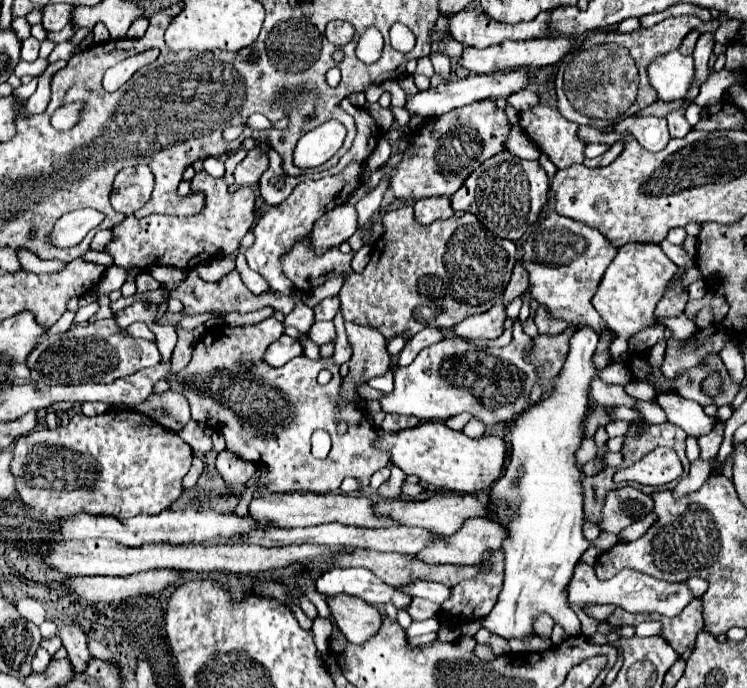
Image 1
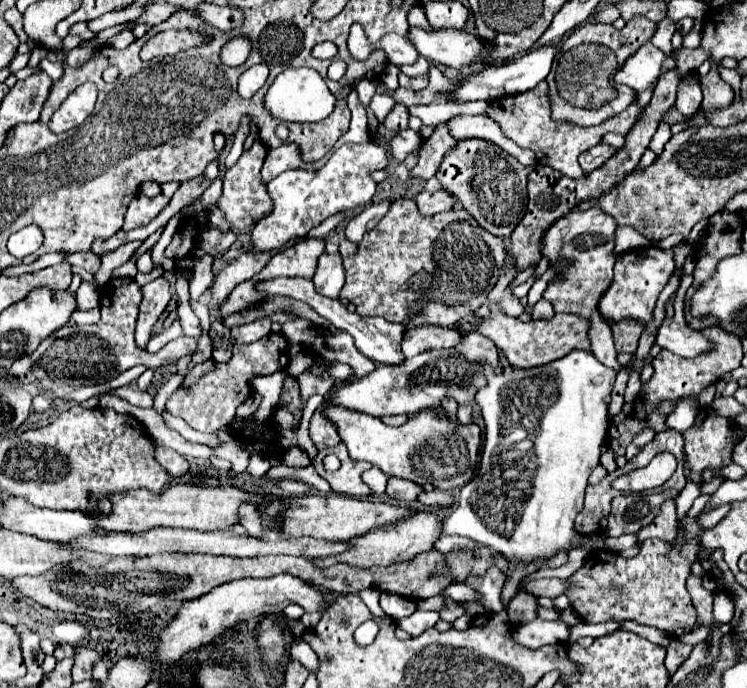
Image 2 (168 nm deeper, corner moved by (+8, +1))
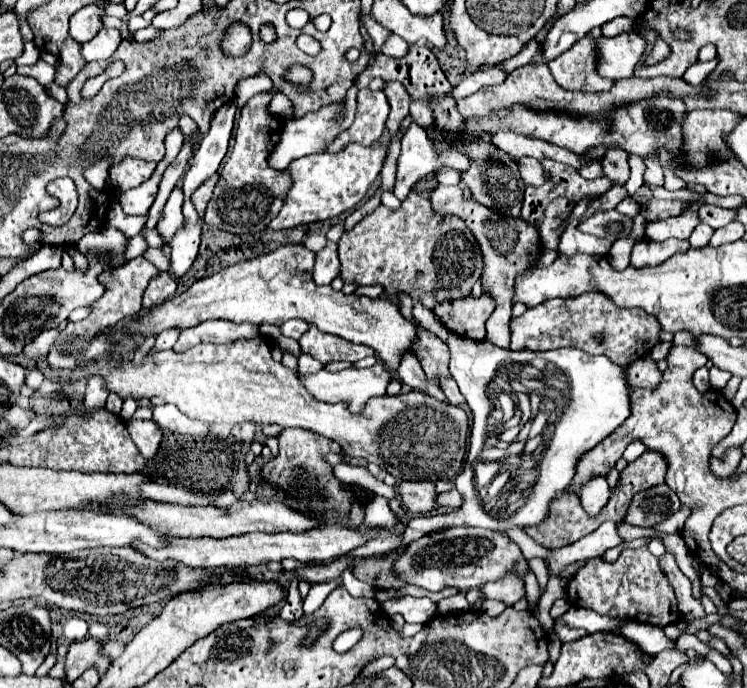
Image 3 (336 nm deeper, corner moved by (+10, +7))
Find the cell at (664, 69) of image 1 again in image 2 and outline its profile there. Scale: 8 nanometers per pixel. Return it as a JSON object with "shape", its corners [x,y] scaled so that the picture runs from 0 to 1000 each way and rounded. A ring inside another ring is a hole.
{"shape":[[[867,60],[849,80],[843,80],[843,86],[838,86],[838,92],[825,103],[822,118],[859,135],[865,126],[881,118],[886,89],[889,77]]]}

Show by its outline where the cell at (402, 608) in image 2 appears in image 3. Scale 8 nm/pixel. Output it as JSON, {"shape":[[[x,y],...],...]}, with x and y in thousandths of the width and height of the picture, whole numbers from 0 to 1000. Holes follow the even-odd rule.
{"shape":[[[525,868],[511,876],[511,885],[519,894],[535,891],[544,906],[570,906],[584,897],[584,876],[578,876],[573,868]]]}

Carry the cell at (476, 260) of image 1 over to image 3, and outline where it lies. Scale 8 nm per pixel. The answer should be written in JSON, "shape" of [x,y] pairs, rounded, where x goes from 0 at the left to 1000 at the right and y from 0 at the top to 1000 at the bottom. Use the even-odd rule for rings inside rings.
{"shape":[[[549,278],[530,307],[506,298],[493,315],[487,315],[471,336],[458,339],[452,350],[455,403],[471,414],[511,414],[514,426],[530,432],[535,426],[560,435],[570,449],[581,449],[597,435],[621,435],[632,426],[632,417],[645,403],[648,376],[637,344],[624,324],[610,313],[584,313],[576,301],[573,283]]]}

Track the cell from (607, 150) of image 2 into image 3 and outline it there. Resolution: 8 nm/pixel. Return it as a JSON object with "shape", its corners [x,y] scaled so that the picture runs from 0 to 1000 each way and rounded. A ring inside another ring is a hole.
{"shape":[[[825,211],[814,214],[814,219],[806,231],[806,249],[811,257],[819,257],[819,263],[825,263],[825,269],[835,269],[843,254],[841,222]]]}

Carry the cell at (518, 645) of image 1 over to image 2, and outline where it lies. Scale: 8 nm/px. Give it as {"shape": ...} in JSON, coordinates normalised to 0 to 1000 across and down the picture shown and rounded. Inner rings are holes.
{"shape":[[[715,900],[704,908],[696,908],[688,920],[688,929],[710,943],[720,943],[736,935],[760,935],[760,920],[763,920],[763,908],[755,906],[752,900],[747,903]]]}

